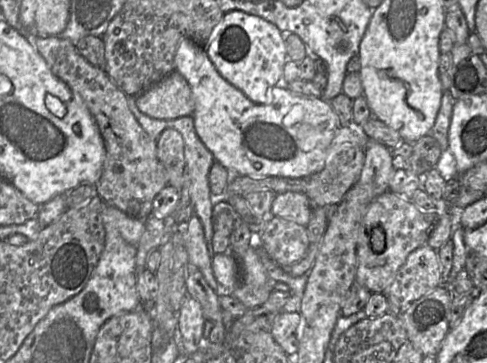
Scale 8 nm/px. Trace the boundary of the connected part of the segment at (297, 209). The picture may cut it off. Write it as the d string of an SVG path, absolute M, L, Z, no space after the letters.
M285 192L276 194L271 213L307 227L313 207L305 193Z

